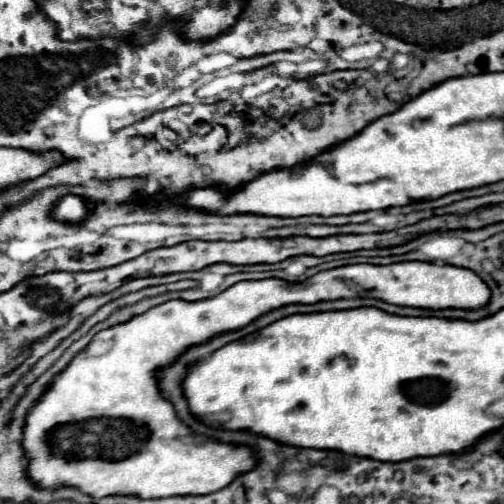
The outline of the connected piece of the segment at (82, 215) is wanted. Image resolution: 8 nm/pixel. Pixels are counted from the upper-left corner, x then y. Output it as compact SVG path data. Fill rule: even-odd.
M64 195L60 197L52 209L50 209L50 217L54 221L60 223L68 223L68 225L82 225L90 213L94 213L96 203L88 197L80 197L80 195Z

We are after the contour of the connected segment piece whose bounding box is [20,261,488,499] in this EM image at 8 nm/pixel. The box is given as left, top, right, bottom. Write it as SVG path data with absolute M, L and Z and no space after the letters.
M404 261L392 265L344 265L328 271L320 271L314 277L302 283L288 283L284 279L262 279L262 281L238 281L222 293L200 299L200 301L182 301L170 299L162 305L148 309L146 313L134 315L126 323L118 323L104 331L98 331L88 347L80 351L64 371L60 371L42 393L42 397L28 409L22 429L22 449L28 461L26 473L28 479L38 489L60 489L60 487L76 487L82 493L102 499L106 495L134 495L140 499L164 499L176 495L206 495L214 493L244 471L252 469L252 455L244 451L244 447L228 447L226 443L212 441L202 435L192 435L188 427L184 427L176 419L176 411L172 411L172 403L164 403L160 399L160 391L156 391L156 379L152 379L152 371L156 367L164 367L164 363L172 363L176 355L184 353L190 345L200 345L212 339L218 333L236 331L246 327L256 317L278 309L290 303L318 303L332 299L348 299L356 297L362 291L384 293L386 303L406 305L406 307L422 307L422 309L476 309L488 303L488 285L474 273L454 265L436 265L424 261Z

